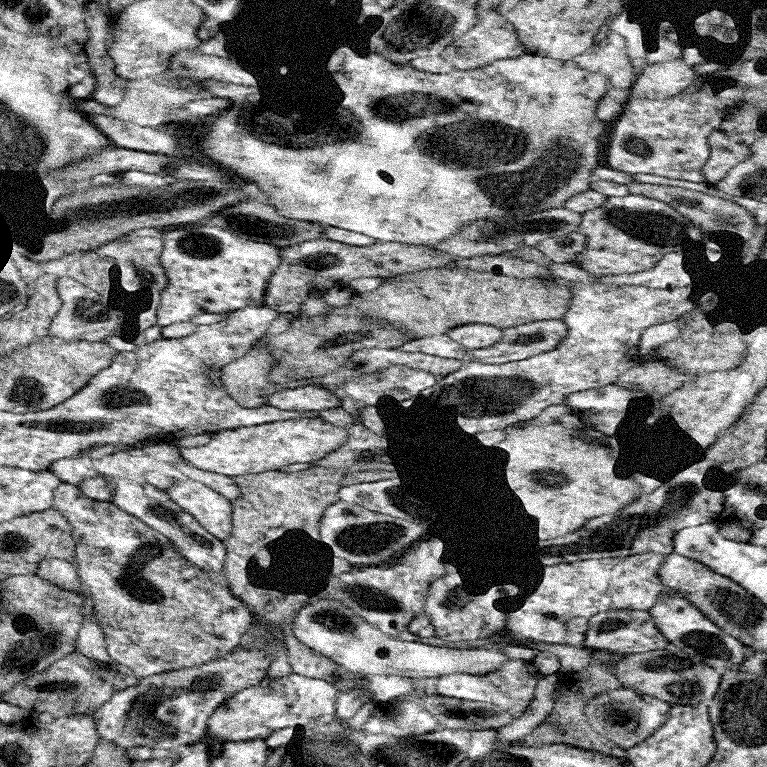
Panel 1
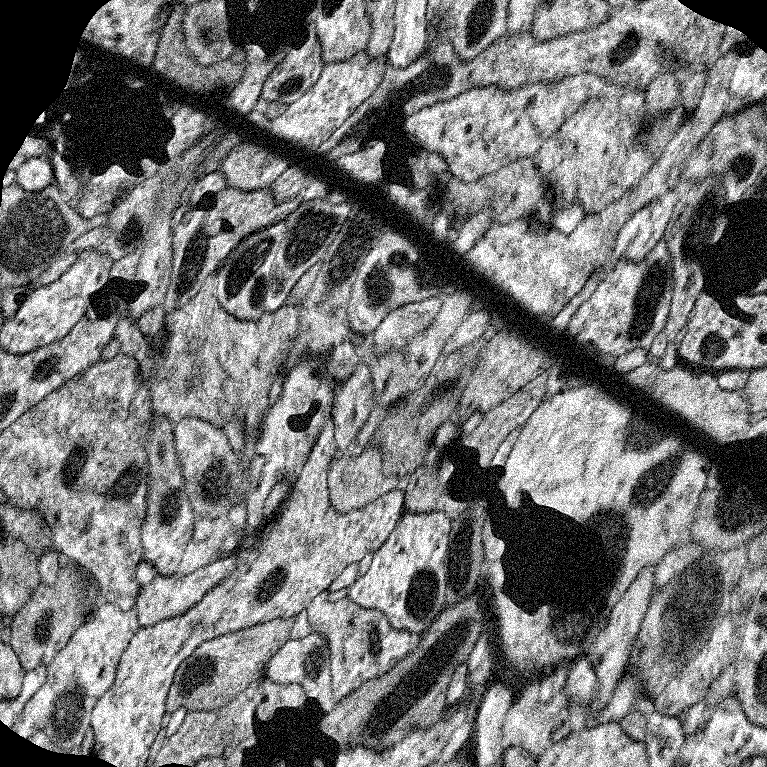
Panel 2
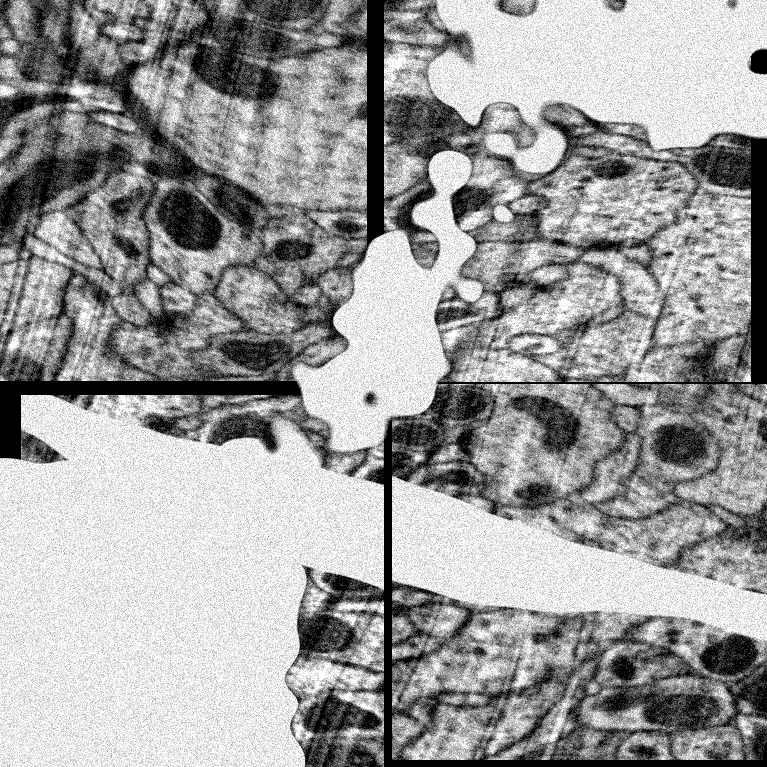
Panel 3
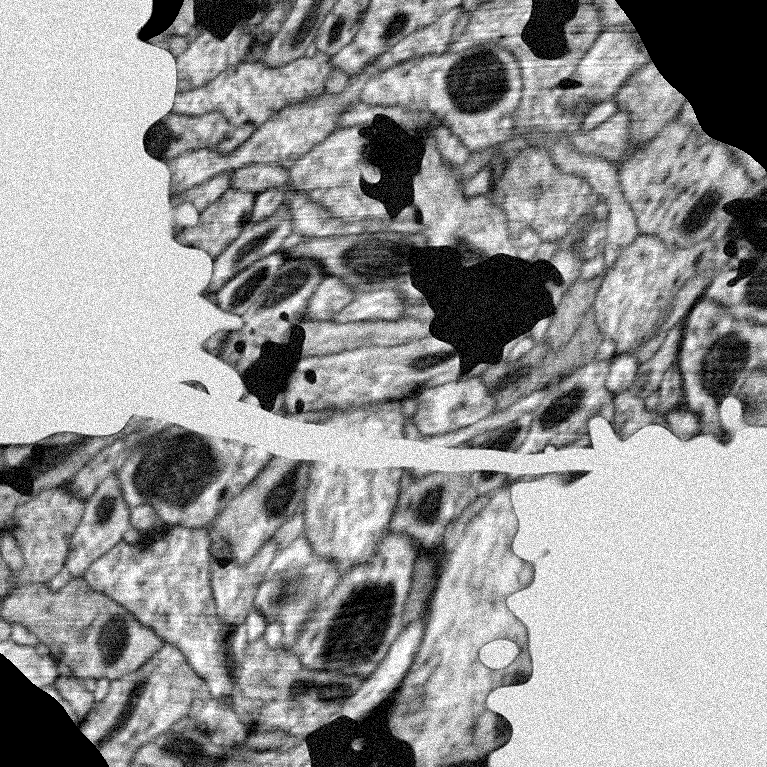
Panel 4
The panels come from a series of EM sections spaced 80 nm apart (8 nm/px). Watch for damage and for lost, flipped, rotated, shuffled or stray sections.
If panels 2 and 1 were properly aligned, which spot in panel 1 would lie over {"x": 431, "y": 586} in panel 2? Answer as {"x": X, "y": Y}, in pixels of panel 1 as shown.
{"x": 214, "y": 240}

